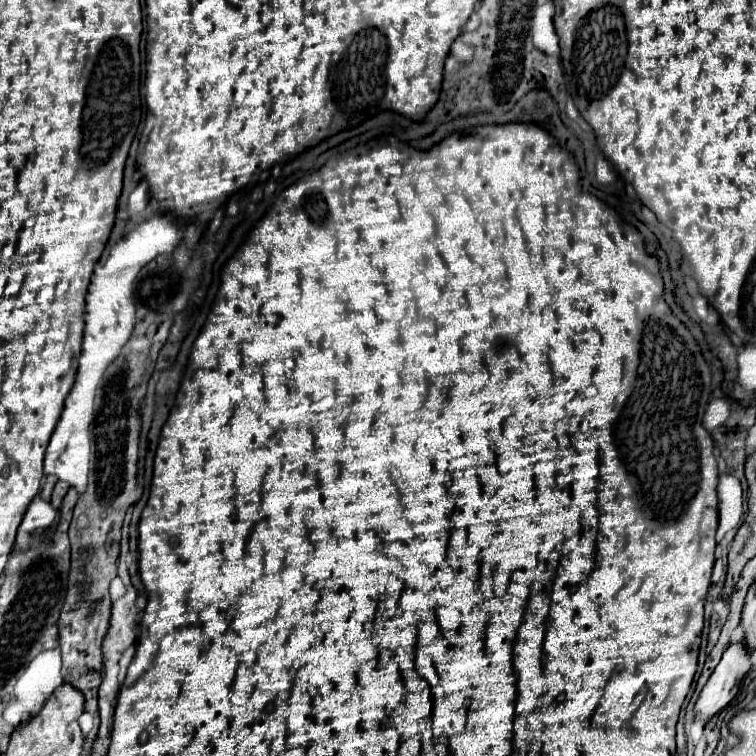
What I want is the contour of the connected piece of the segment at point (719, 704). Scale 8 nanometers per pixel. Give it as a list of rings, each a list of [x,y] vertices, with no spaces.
[[[741,640],[731,644],[709,682],[703,686],[699,700],[695,702],[695,720],[701,720],[705,726],[719,710],[723,710],[737,694],[741,680],[751,668],[751,654],[743,648]]]

